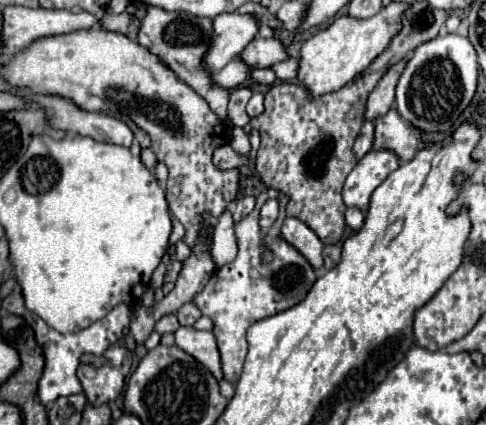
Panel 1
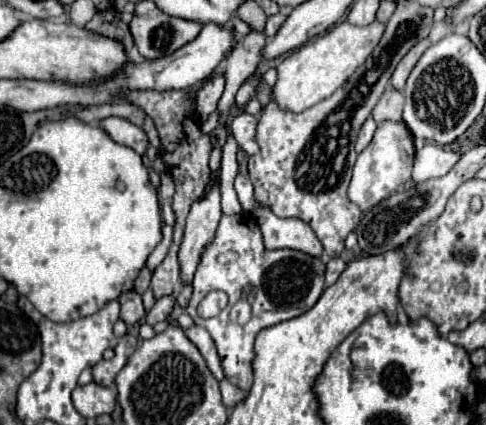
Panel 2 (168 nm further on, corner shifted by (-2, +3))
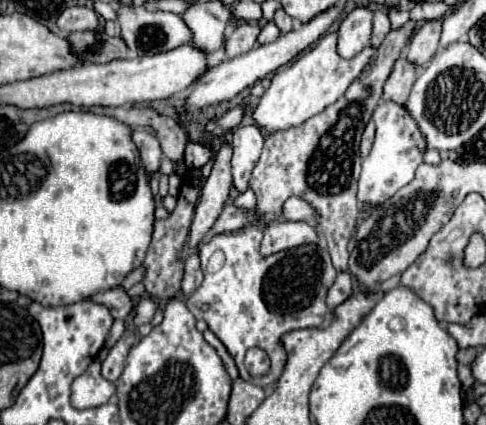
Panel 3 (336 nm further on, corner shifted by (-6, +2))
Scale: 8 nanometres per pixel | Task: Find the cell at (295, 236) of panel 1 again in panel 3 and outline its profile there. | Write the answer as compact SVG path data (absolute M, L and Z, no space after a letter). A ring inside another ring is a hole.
M288 221L288 223L270 223L264 229L264 239L260 253L272 255L284 249L292 249L304 243L318 243L316 229L304 221Z

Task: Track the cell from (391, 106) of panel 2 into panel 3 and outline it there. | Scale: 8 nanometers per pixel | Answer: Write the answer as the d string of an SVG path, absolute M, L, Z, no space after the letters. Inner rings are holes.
M402 53L400 59L394 63L394 69L392 69L392 73L390 73L390 77L388 77L386 85L384 85L382 99L404 105L416 77L418 77L418 65L408 61L406 55Z

